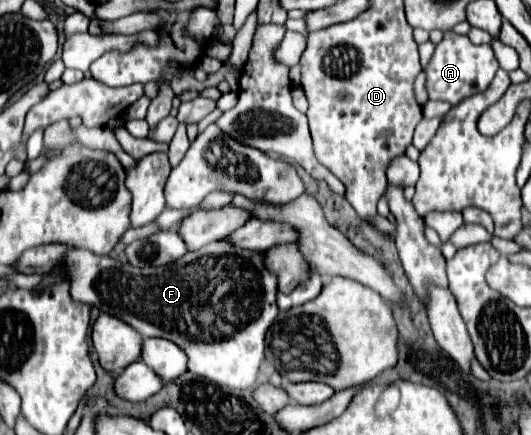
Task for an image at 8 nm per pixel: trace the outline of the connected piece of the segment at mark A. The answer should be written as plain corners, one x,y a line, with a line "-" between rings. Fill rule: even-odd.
452,30
444,32
444,38
440,44
436,44
436,50
424,68
426,72
426,90
432,100
444,100
452,106
456,106
460,100
474,96
478,92
484,92
488,84
492,82
492,76
498,70
498,60
492,52
490,44
476,46
468,40
468,36
460,36

